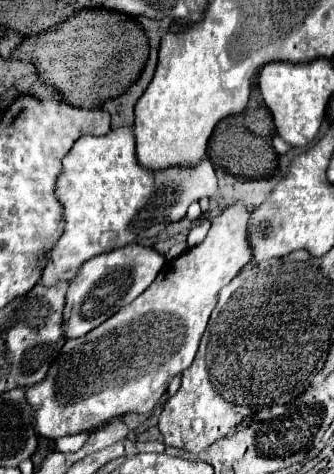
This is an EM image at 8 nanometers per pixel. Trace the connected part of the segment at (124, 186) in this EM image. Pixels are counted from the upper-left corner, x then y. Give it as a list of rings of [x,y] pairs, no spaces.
[[[115,128],[105,136],[89,136],[89,134],[81,136],[69,150],[69,154],[63,158],[63,170],[55,184],[55,196],[65,212],[65,228],[47,256],[47,264],[41,270],[39,284],[55,286],[63,280],[71,282],[77,276],[79,266],[89,258],[127,246],[141,238],[157,236],[167,224],[181,220],[191,202],[215,194],[217,194],[217,176],[209,160],[203,160],[199,166],[191,170],[167,168],[163,172],[151,172],[141,168],[135,158],[135,136],[131,128]]]

